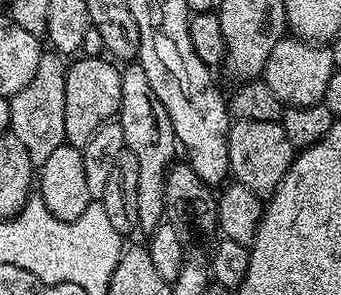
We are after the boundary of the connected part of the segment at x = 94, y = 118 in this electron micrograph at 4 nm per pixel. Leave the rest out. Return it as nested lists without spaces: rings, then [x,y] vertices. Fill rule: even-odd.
[[[80,56],[79,61],[67,65],[65,79],[65,137],[66,144],[83,150],[85,143],[106,121],[118,114],[121,103],[121,79],[123,74],[118,64],[112,63],[106,56]]]

